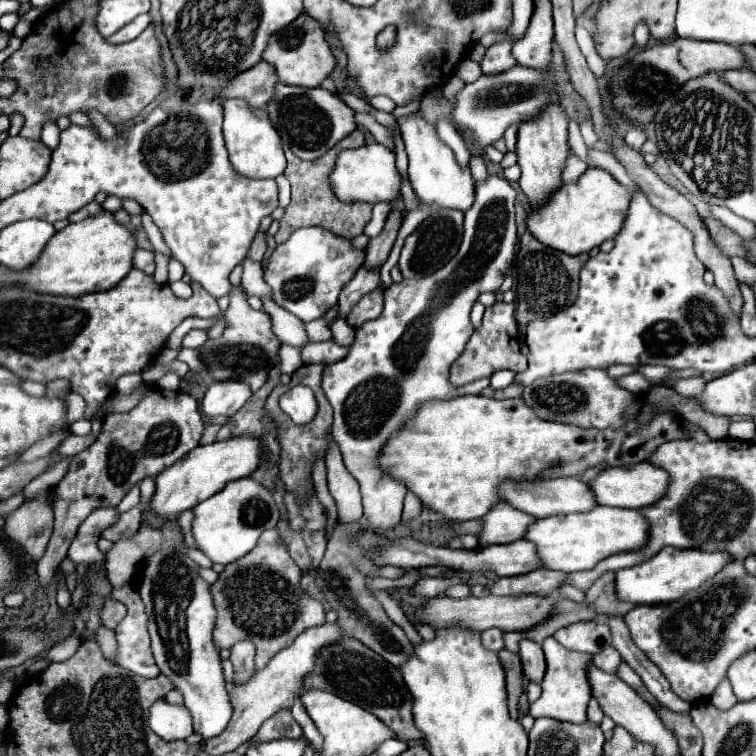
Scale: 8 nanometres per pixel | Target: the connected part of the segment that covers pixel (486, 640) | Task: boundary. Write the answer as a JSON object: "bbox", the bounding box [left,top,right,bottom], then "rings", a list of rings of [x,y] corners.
{"bbox":[481,629,505,651],"rings":[[[487,629],[481,633],[483,637],[483,645],[487,649],[493,649],[493,651],[501,651],[505,645],[503,645],[503,631],[501,629]]]}

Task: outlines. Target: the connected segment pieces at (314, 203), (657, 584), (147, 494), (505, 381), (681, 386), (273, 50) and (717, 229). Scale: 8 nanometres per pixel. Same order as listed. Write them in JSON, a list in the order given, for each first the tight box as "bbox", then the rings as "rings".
[{"bbox":[275,129,371,241],"rings":[[[357,129],[351,135],[347,135],[345,139],[341,139],[333,149],[329,149],[323,157],[315,159],[315,161],[301,161],[297,157],[293,157],[293,153],[287,153],[287,169],[285,169],[285,177],[291,181],[291,205],[285,209],[285,215],[281,217],[281,229],[275,235],[275,239],[279,241],[287,241],[291,237],[293,231],[301,229],[301,227],[325,227],[335,235],[341,235],[345,239],[353,239],[357,235],[363,233],[363,227],[369,223],[371,219],[371,205],[365,203],[343,203],[335,197],[331,185],[329,185],[329,175],[335,167],[337,155],[345,149],[353,149],[353,147],[361,147],[365,143],[363,133]]]},{"bbox":[615,549,731,603],"rings":[[[661,549],[661,553],[653,555],[649,561],[641,565],[633,565],[629,569],[617,571],[615,589],[623,601],[633,603],[669,603],[681,599],[685,593],[699,589],[707,579],[715,577],[727,563],[731,561],[729,553],[701,553],[699,549]]]},{"bbox":[141,479,155,505],"rings":[[[143,479],[141,481],[141,505],[149,505],[153,493],[155,493],[155,481],[153,479]]]},{"bbox":[491,371,515,389],"rings":[[[497,371],[491,375],[491,387],[493,389],[505,389],[507,385],[513,383],[515,373],[513,371]]]},{"bbox":[673,377,705,397],"rings":[[[695,377],[695,379],[679,379],[675,381],[673,389],[683,395],[683,397],[699,397],[705,389],[705,377]]]},{"bbox":[263,13,337,87],"rings":[[[307,13],[299,15],[293,23],[289,23],[285,29],[279,29],[271,35],[269,45],[263,53],[263,59],[271,65],[275,65],[279,77],[287,85],[299,85],[299,87],[319,87],[337,67],[337,61],[331,53],[329,43],[325,41],[325,31],[319,21],[309,17]]]},{"bbox":[703,219,745,257],"rings":[[[703,219],[703,221],[705,221],[705,225],[707,225],[711,237],[715,239],[715,243],[723,249],[723,253],[725,253],[727,257],[735,257],[735,255],[745,257],[745,251],[743,251],[743,247],[741,247],[741,237],[739,237],[735,231],[731,231],[729,227],[721,225],[721,223],[715,221],[715,219]]]}]

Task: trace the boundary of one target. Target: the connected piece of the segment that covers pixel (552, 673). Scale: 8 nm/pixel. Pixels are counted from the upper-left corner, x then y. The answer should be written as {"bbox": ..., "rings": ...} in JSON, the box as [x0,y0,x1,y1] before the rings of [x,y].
{"bbox":[529,637,591,723],"rings":[[[547,637],[543,641],[543,653],[547,659],[547,673],[541,683],[543,693],[535,703],[531,703],[529,715],[533,719],[549,717],[549,719],[557,719],[557,721],[561,719],[567,723],[585,723],[587,703],[591,699],[591,687],[587,681],[587,661],[591,659],[591,655],[569,651],[561,643],[557,643],[553,637]]]}

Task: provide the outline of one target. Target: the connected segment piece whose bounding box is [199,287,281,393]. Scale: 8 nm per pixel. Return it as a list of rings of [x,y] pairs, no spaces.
[[[235,287],[233,293],[229,295],[229,307],[223,313],[223,317],[225,317],[225,331],[219,339],[209,339],[199,347],[201,361],[205,363],[205,369],[211,379],[245,381],[255,393],[265,383],[269,369],[277,365],[277,349],[281,343],[271,329],[271,319],[267,313],[249,307],[241,287]]]

